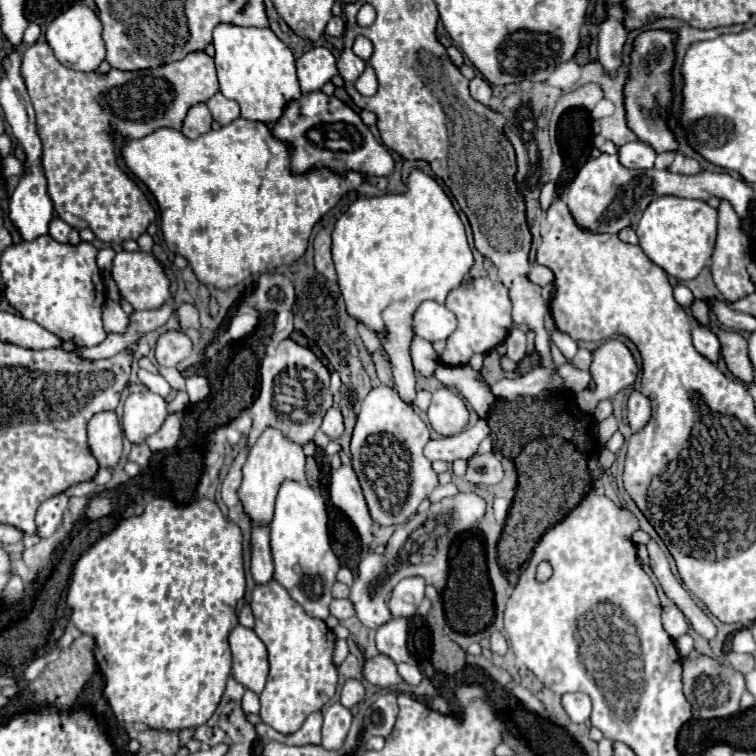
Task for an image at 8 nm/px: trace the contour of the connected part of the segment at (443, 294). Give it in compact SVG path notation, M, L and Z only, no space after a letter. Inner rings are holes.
M412 171L408 179L408 189L402 195L382 195L382 197L362 197L356 199L346 213L340 215L332 233L332 257L338 273L338 285L346 301L348 315L364 323L372 333L384 333L382 347L390 359L396 389L404 401L416 397L414 381L416 373L412 367L410 345L414 333L412 317L422 301L432 299L444 303L448 293L464 283L474 257L466 241L464 225L444 189L426 173Z

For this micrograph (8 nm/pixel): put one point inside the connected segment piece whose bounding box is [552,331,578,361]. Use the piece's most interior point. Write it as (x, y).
(563, 342)

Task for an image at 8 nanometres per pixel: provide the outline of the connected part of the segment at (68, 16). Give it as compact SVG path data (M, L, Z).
M74 5L72 9L64 11L56 17L46 29L46 43L52 47L56 59L70 69L76 71L96 71L98 65L104 61L104 41L102 41L102 23L94 11L84 5Z

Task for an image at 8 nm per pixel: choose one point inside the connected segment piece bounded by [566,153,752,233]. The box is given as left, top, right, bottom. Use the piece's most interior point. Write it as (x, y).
(605, 196)

